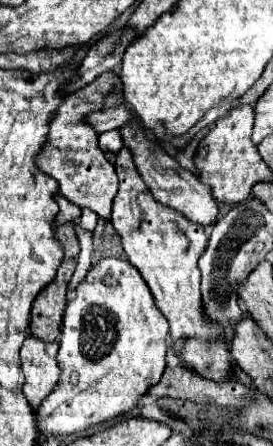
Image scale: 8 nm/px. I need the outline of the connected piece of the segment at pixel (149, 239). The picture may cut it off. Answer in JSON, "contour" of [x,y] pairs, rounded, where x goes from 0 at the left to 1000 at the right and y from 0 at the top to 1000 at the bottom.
{"contour":[[[473,334],[429,343],[421,383],[436,397],[436,428],[414,446],[407,496],[443,531],[451,563],[465,567],[473,590],[502,599],[531,635],[546,639],[575,693],[619,720],[619,751],[648,800],[678,823],[714,827],[736,845],[780,854],[832,854],[846,832],[846,791],[788,756],[810,747],[802,729],[773,729],[736,702],[736,612],[722,581],[751,563],[758,527],[751,513],[722,500],[678,496],[663,478],[590,460],[531,415],[502,374],[487,370],[487,348]]]}

